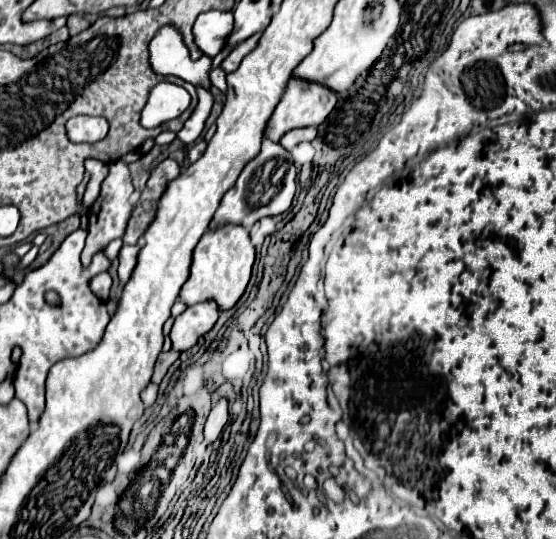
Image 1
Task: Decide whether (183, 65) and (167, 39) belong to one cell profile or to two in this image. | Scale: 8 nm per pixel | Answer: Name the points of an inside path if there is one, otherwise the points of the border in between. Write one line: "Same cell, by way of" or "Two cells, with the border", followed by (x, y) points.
Same cell, by way of (168, 54)

